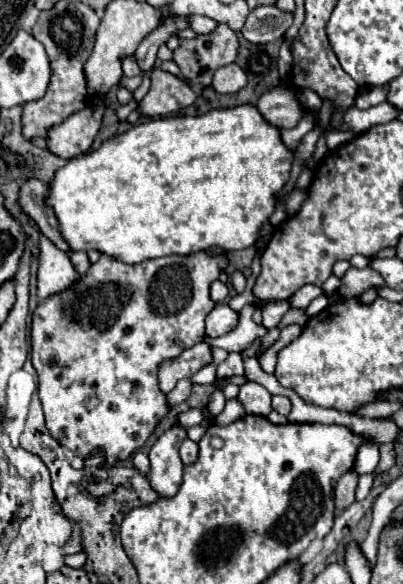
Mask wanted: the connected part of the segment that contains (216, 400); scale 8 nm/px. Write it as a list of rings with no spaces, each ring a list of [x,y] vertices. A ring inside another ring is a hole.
[[[216,389],[214,393],[212,393],[212,397],[210,397],[210,401],[208,401],[208,409],[210,409],[210,413],[216,417],[222,409],[224,409],[224,403],[226,403],[226,397],[224,397],[224,393],[220,391],[220,389]]]

